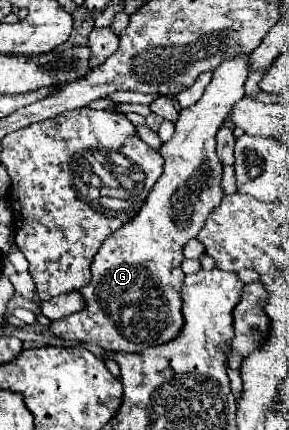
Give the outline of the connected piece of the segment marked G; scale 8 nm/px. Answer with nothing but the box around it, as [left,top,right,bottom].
[49,54,249,352]

